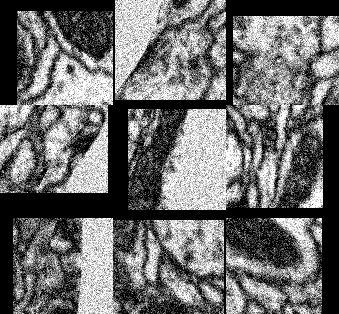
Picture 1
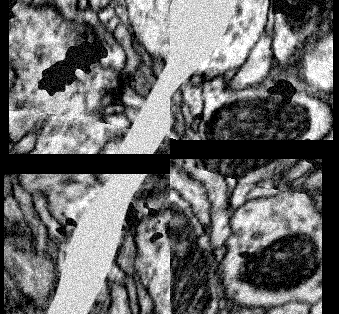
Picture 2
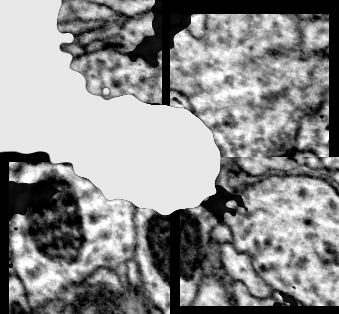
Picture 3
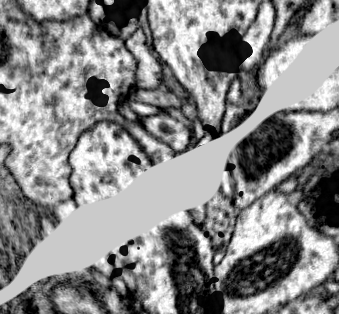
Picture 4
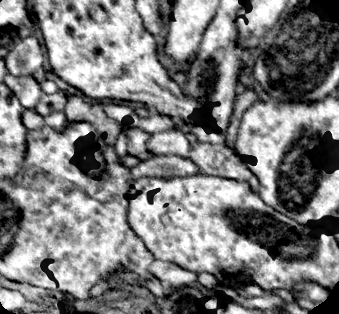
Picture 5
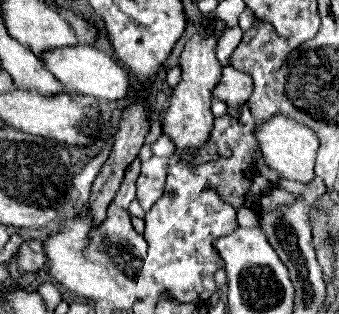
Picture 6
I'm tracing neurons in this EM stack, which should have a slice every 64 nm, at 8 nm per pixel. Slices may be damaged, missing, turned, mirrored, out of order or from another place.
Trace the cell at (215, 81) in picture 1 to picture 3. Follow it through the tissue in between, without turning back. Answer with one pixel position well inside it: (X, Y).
(314, 36)

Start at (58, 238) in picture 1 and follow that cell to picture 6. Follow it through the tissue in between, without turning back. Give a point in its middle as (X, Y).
(162, 148)

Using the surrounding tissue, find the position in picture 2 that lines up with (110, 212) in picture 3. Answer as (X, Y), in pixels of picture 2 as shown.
(258, 218)

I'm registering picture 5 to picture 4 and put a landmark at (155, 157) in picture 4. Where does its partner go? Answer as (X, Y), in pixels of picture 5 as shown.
(179, 169)

